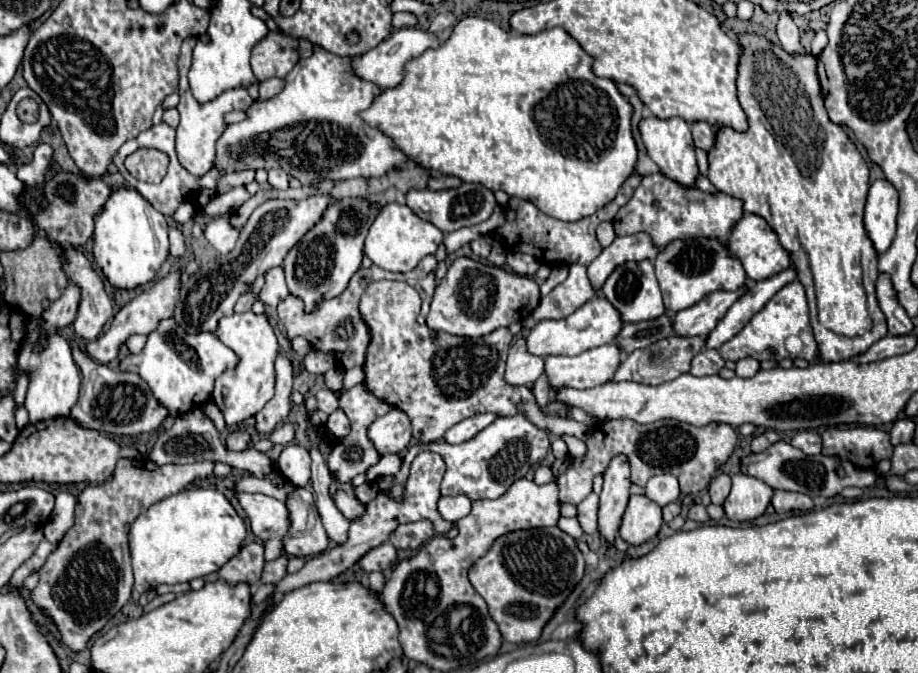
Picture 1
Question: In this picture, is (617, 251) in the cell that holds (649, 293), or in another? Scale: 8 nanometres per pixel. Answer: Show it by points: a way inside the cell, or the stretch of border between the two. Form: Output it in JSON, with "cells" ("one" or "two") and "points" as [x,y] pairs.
{"cells":"two","points":[[601,293],[606,278],[615,270],[615,267],[627,261],[649,260],[654,262]]}

